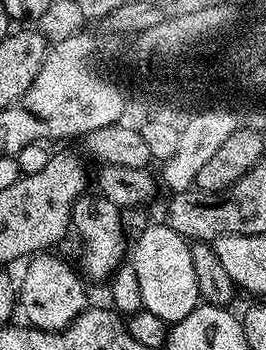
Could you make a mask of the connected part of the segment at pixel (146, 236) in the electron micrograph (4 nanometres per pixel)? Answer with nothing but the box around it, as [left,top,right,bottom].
[129,221,201,325]

